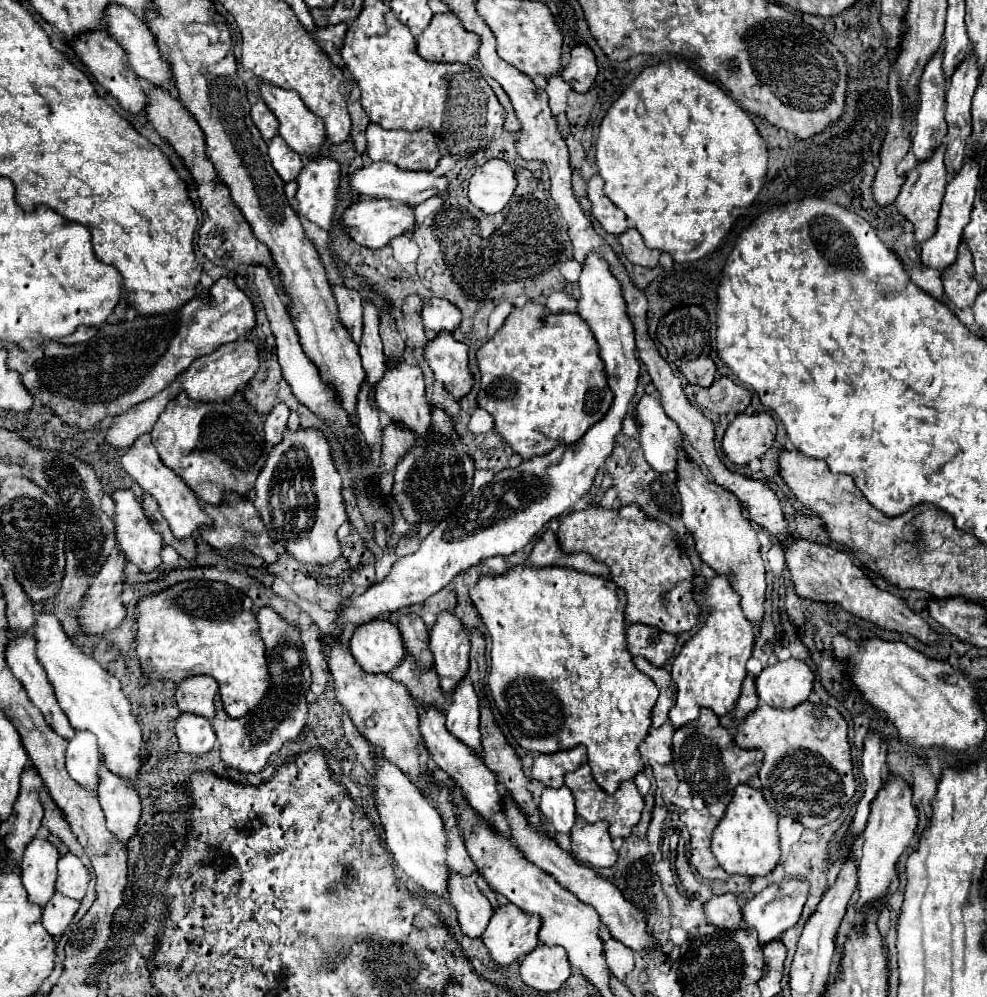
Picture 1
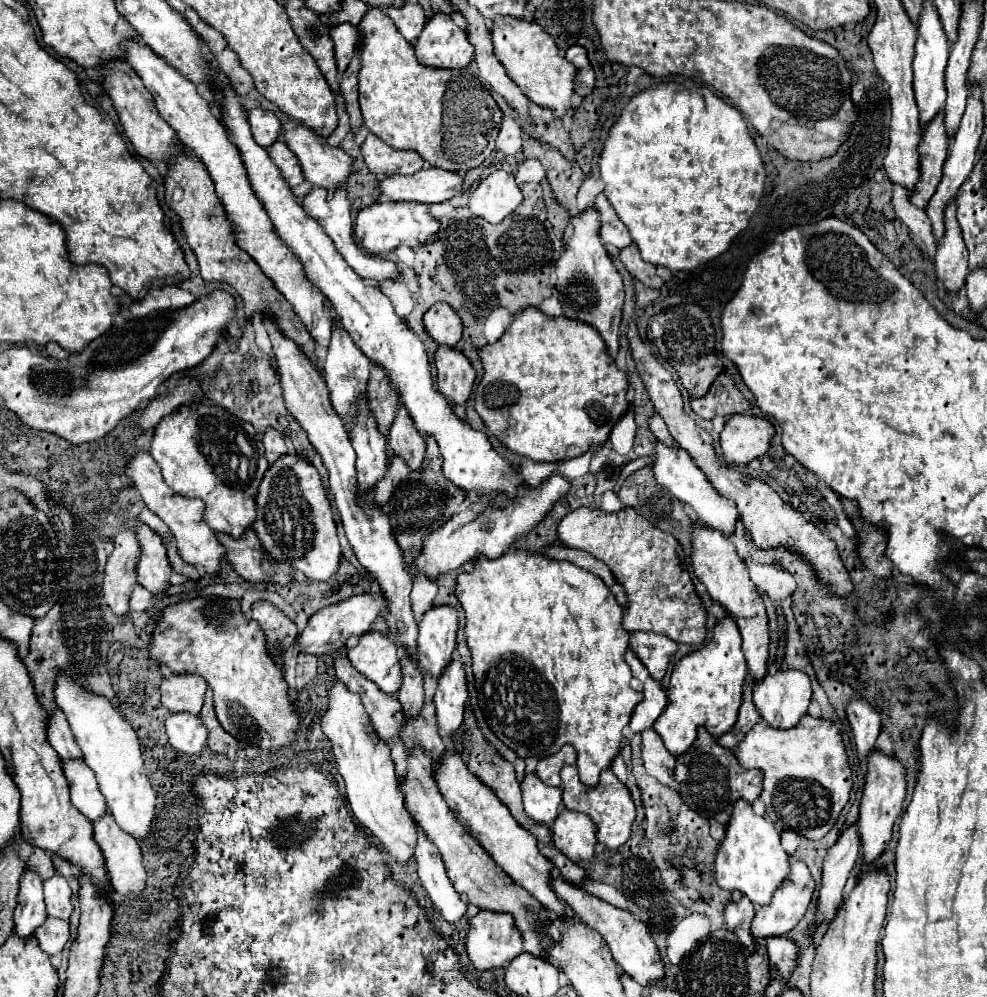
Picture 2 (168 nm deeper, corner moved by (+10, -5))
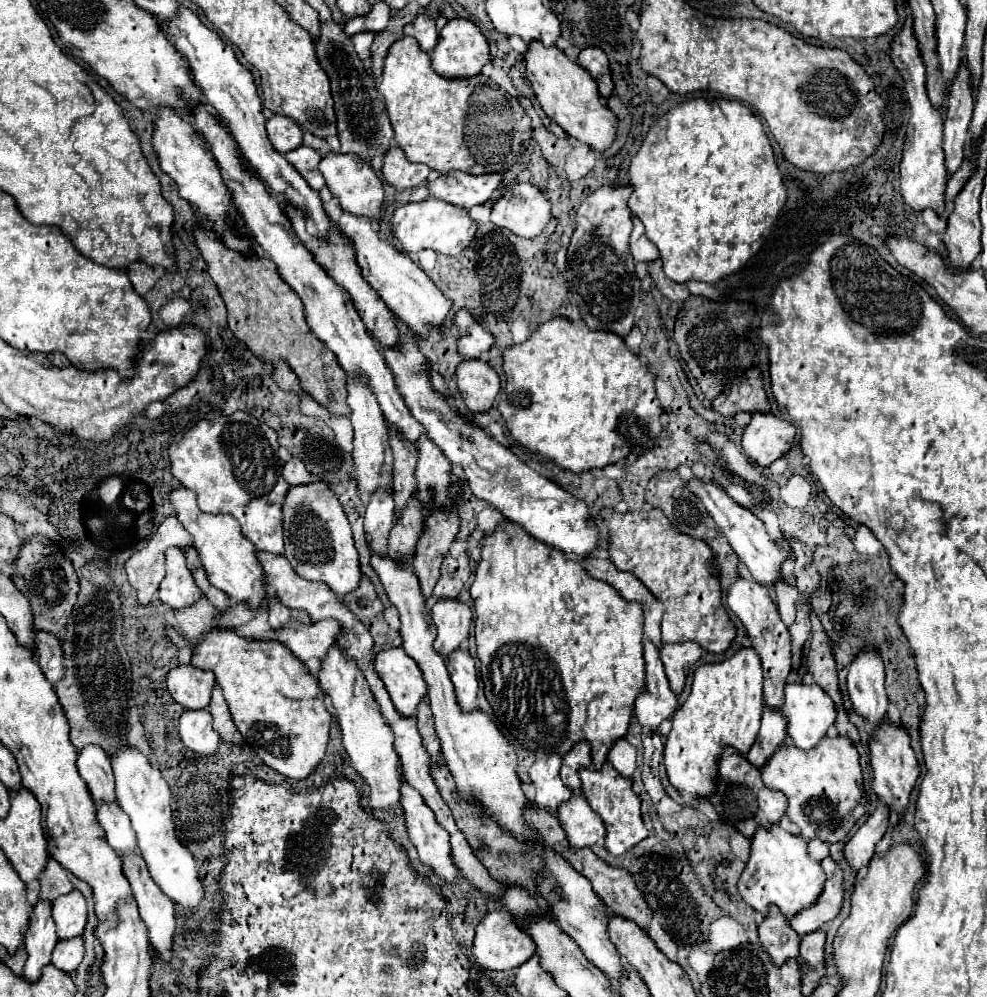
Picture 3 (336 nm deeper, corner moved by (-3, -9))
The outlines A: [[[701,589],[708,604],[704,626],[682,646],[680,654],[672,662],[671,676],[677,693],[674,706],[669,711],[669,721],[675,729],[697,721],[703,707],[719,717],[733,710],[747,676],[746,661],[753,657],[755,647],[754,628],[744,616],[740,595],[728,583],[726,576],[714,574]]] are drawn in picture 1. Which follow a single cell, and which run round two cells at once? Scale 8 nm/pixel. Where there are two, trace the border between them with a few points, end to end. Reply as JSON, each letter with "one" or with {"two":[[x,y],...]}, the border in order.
{"A":"one"}

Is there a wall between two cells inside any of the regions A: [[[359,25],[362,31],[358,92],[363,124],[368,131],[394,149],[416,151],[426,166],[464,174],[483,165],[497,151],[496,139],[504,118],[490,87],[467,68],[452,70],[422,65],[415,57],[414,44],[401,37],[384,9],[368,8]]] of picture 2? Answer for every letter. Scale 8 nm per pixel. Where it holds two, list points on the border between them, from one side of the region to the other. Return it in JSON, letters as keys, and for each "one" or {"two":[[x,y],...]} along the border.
{"A":"one"}

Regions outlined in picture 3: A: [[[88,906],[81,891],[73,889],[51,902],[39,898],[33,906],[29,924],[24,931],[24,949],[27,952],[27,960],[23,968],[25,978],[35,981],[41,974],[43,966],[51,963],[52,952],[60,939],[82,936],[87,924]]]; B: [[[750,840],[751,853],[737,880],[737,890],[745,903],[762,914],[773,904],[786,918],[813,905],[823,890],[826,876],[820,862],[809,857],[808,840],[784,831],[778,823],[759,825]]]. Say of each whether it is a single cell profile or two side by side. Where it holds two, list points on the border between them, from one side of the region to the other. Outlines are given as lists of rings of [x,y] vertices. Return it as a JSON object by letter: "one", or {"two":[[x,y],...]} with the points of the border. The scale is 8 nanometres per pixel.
{"A":{"two":[[52,902],[51,916],[54,921],[56,936],[59,939]]},"B":"one"}

